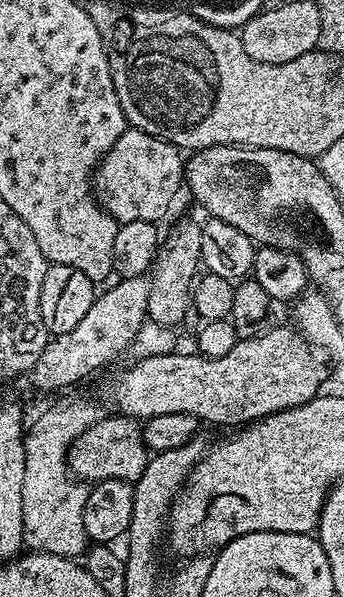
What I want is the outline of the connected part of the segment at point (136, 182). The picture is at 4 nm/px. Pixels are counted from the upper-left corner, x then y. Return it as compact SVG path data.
M125 128L116 146L95 170L96 200L120 225L135 221L163 222L180 189L182 193L185 184L184 163L181 150L169 141L146 135L146 131L141 129Z

